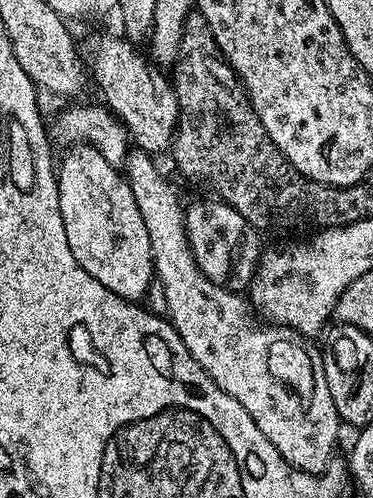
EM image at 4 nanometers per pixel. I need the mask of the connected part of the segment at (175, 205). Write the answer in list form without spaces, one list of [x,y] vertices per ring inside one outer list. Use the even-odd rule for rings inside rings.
[[[130,151],[123,175],[135,194],[139,214],[143,214],[147,238],[151,238],[153,266],[160,287],[165,289],[169,323],[183,338],[191,358],[255,418],[255,426],[292,468],[310,474],[324,472],[334,463],[333,451],[343,425],[327,386],[322,349],[309,348],[310,341],[295,330],[262,322],[242,293],[231,292],[201,273],[187,240],[183,203],[153,160],[148,152]]]

